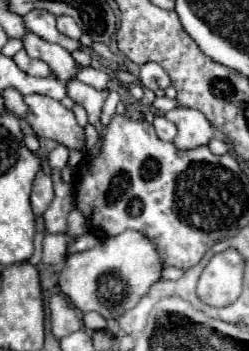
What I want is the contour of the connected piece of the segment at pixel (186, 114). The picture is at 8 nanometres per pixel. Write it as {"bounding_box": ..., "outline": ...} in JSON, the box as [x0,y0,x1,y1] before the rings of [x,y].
{"bounding_box":[165,107,213,149],"outline":[[[175,107],[175,109],[167,111],[165,117],[177,125],[179,133],[173,141],[177,145],[177,149],[201,147],[201,145],[207,145],[209,139],[213,137],[213,131],[211,131],[207,117],[203,113],[199,113],[197,109]]]}

